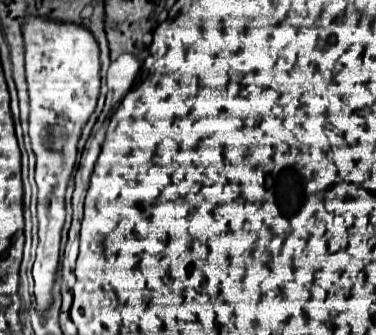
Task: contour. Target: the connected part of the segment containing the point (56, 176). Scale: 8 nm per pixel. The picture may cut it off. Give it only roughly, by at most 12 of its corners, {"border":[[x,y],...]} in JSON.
{"border":[[24,18],[36,154],[36,314],[52,306],[78,140],[100,92],[90,30]]}

